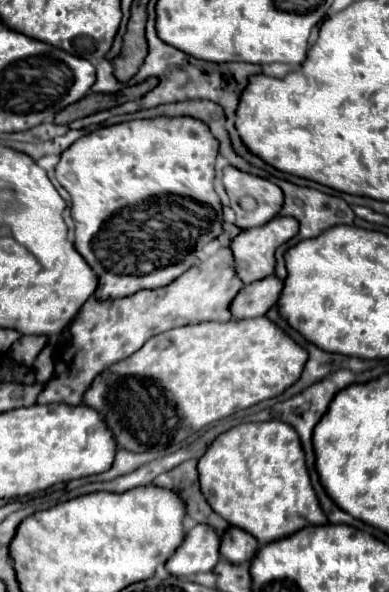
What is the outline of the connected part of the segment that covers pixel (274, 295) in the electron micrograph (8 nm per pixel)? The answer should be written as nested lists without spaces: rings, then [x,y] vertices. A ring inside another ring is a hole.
[[[268,276],[264,280],[246,284],[238,296],[232,300],[234,318],[256,318],[266,316],[266,312],[278,302],[284,282],[278,276]]]

